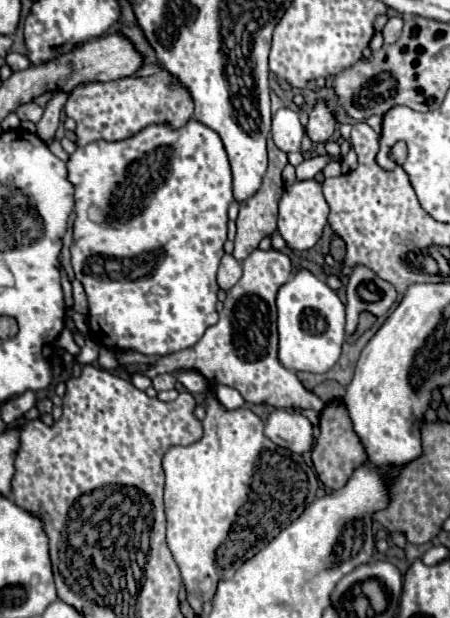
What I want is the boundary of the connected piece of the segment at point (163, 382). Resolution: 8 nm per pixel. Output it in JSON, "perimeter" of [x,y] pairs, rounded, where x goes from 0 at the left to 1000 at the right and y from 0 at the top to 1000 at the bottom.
{"perimeter":[[[367,604],[367,607],[349,607],[349,610],[340,610],[340,626],[349,629],[349,633],[362,633],[362,629],[384,629],[389,626],[389,610],[380,607],[380,604]]]}

